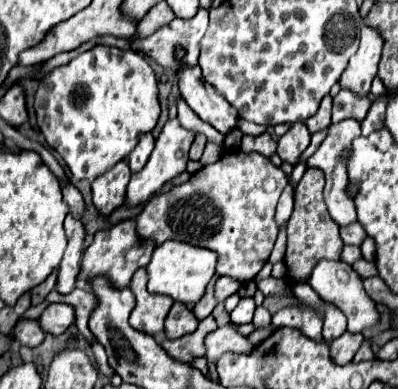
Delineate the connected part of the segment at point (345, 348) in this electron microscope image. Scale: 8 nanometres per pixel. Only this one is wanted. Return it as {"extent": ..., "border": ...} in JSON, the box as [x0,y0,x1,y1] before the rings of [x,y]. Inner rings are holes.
{"extent":[330,333,364,365],"border":[[[344,333],[338,339],[334,339],[330,343],[330,355],[338,365],[346,365],[352,361],[354,353],[358,351],[358,347],[364,343],[364,337],[360,333]]]}

